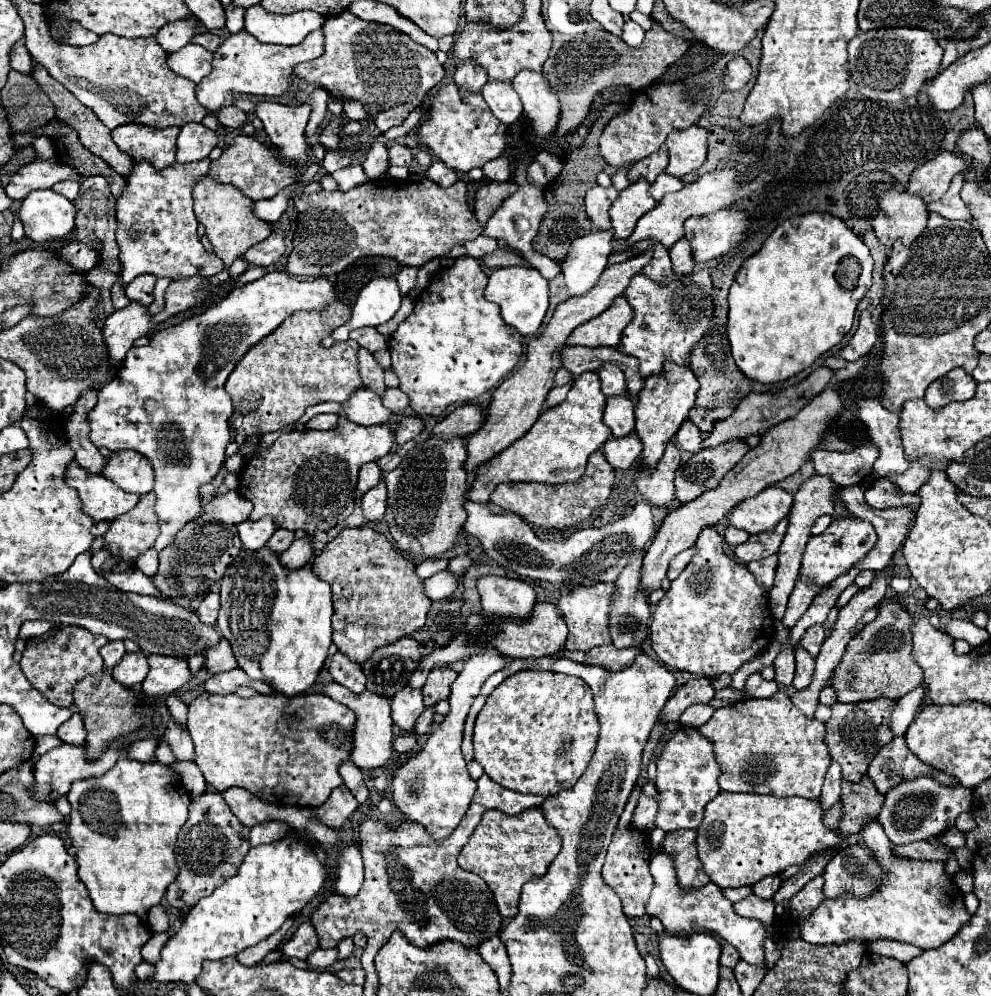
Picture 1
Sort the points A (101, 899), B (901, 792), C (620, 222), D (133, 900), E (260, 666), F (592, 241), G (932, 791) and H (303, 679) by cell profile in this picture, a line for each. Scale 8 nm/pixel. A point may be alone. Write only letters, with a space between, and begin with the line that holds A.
A D
B G
C
E H
F

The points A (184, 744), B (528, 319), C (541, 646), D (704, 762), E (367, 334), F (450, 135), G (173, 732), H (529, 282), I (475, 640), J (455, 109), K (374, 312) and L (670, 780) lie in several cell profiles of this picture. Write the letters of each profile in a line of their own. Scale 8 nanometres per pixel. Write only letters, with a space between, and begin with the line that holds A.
A G
B H
C I
D L
E
F J
K

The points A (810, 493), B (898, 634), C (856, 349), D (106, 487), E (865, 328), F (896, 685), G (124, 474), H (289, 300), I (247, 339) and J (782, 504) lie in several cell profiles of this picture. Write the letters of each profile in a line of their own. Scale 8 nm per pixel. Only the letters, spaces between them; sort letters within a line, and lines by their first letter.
A
B F
C E
D
G
H I
J

